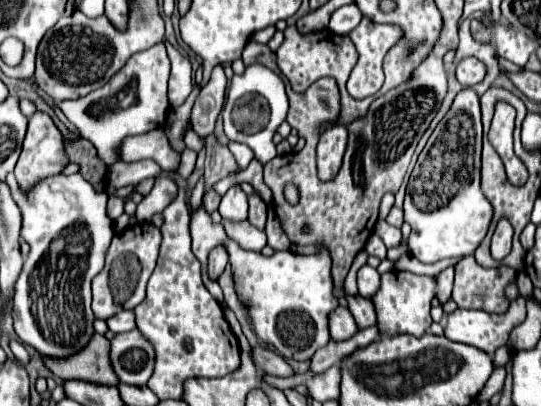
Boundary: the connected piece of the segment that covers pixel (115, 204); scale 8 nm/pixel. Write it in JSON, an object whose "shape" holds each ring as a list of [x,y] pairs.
{"shape":[[[134,187],[133,192],[126,198],[109,198],[109,204],[107,204],[107,212],[109,212],[109,216],[113,218],[113,220],[117,220],[119,216],[121,216],[121,210],[123,210],[123,206],[125,206],[125,201],[129,200],[133,193],[136,192],[136,188]]]}

